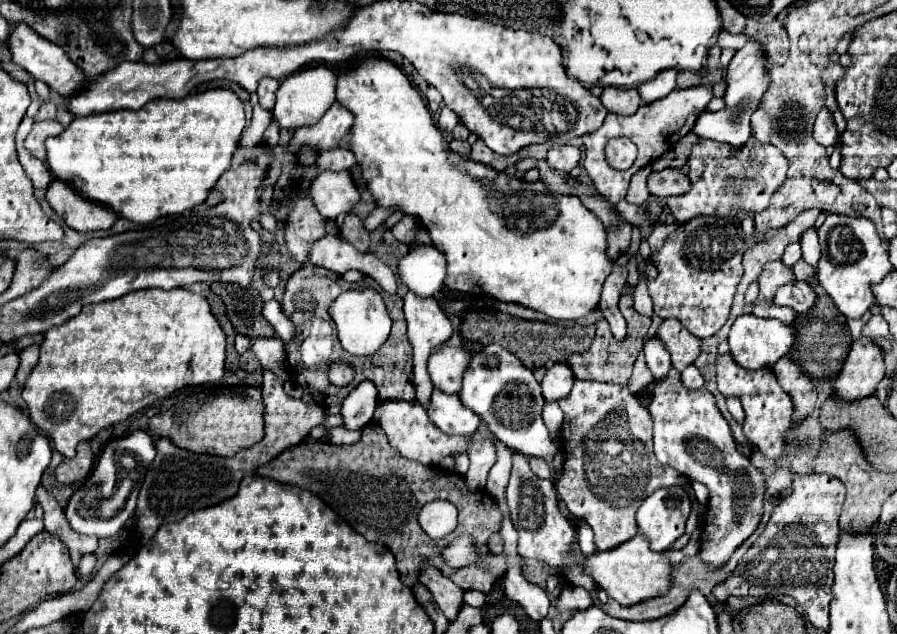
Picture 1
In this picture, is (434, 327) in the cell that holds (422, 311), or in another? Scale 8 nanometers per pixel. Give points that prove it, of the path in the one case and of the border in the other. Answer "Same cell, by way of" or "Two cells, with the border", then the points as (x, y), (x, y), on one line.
Same cell, by way of (430, 319)

